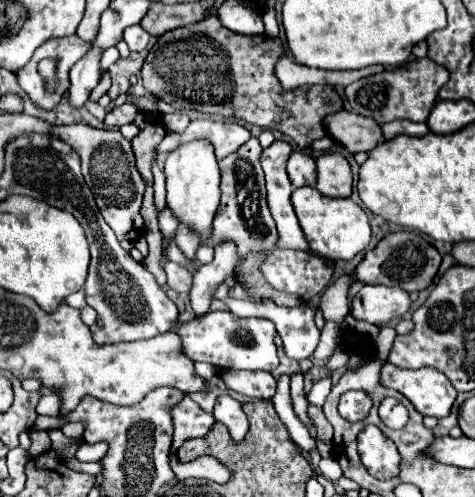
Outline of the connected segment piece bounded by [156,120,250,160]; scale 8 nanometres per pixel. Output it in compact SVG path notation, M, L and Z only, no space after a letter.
M192 120L186 132L166 134L157 146L158 154L171 152L184 142L192 140L208 140L214 146L214 154L218 160L236 152L244 142L248 142L250 132L231 120L214 122L214 120Z

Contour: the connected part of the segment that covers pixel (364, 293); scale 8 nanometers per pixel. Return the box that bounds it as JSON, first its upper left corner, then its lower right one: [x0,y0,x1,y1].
[352,286,410,324]

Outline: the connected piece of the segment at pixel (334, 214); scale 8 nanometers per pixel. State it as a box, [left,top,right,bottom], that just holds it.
[292,186,370,260]

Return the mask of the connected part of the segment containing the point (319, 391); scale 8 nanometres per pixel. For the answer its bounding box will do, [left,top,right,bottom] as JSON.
[308,378,332,406]

